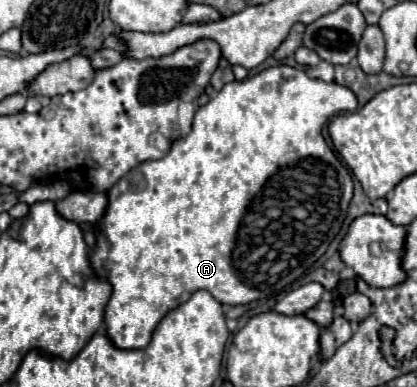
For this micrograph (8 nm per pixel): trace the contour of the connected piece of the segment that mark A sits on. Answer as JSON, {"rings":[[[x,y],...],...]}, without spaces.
{"rings":[[[271,66],[261,70],[255,76],[249,76],[241,82],[229,82],[221,88],[221,92],[211,98],[205,106],[201,106],[193,118],[193,130],[171,142],[171,150],[161,160],[151,160],[135,166],[131,172],[127,172],[107,194],[109,194],[109,206],[105,212],[105,224],[101,226],[101,232],[97,236],[97,248],[91,256],[91,266],[99,276],[105,276],[113,284],[113,294],[105,306],[105,326],[107,336],[113,340],[117,348],[145,348],[151,342],[151,334],[161,322],[161,318],[177,308],[179,304],[187,302],[193,292],[207,290],[211,296],[221,304],[249,304],[253,300],[261,300],[267,296],[273,296],[277,292],[283,292],[291,282],[295,282],[299,276],[303,276],[329,248],[331,240],[339,234],[343,220],[347,216],[349,202],[353,198],[353,180],[347,172],[347,168],[339,162],[339,158],[333,154],[333,150],[327,146],[321,130],[323,124],[345,110],[355,110],[357,98],[347,86],[339,86],[335,82],[323,82],[317,78],[309,78],[303,70],[297,70],[293,66]]]}

